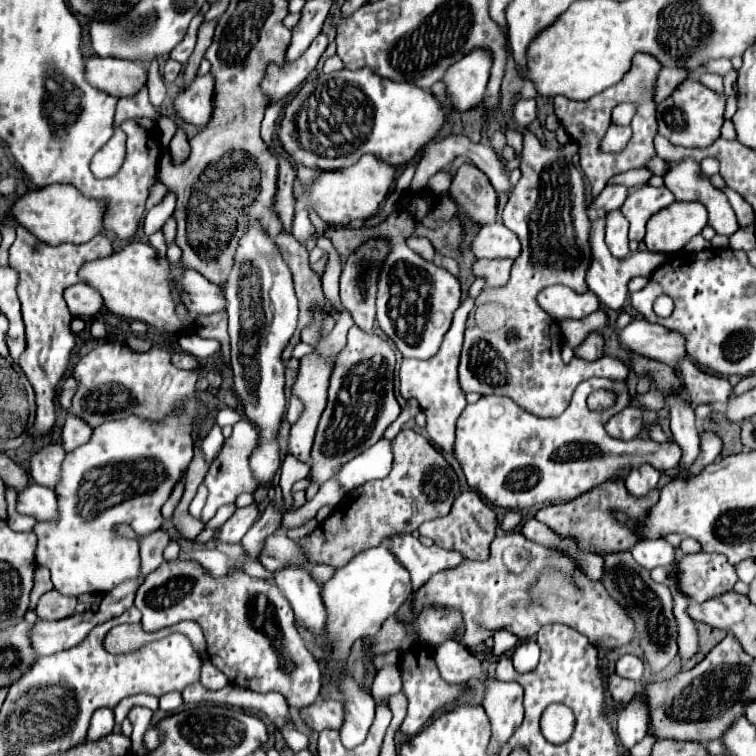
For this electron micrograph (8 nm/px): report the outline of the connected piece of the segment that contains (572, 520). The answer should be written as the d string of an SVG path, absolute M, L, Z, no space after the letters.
M610 478L570 502L550 504L540 508L536 512L536 520L544 522L548 528L552 528L558 534L570 536L572 540L576 540L576 544L582 550L590 550L598 554L614 552L614 550L630 550L638 540L636 536L632 536L632 532L628 532L628 528L620 528L620 524L612 524L612 508L620 508L622 512L628 512L628 516L644 516L644 512L648 512L648 508L656 502L656 496L658 490L650 490L646 496L640 498L632 496L626 490L622 478Z

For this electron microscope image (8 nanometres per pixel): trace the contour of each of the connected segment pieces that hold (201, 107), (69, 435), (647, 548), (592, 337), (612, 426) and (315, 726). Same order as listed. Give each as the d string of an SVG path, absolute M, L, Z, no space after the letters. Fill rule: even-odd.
M208 72L198 76L190 88L178 94L176 98L176 112L190 124L204 128L214 110L214 76Z
M68 416L64 430L62 430L64 452L70 452L70 450L78 448L80 444L88 442L90 436L92 436L92 430L88 428L88 424L84 424L84 420L76 420L76 416Z
M644 540L638 542L630 552L634 560L646 570L652 570L656 566L666 568L676 560L676 548L666 540Z
M594 330L590 332L576 348L574 348L574 356L576 358L582 358L582 360L588 360L588 362L594 362L594 360L600 360L604 356L604 336L600 330Z
M624 408L606 422L606 432L618 440L632 440L642 430L642 426L642 412L636 412L634 408Z
M318 700L310 704L310 708L302 708L300 716L306 722L306 726L316 732L322 732L326 728L340 730L344 718L344 706L342 700Z

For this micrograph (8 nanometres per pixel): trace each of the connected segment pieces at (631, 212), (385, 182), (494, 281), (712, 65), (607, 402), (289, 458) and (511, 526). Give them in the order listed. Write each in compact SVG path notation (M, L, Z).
M646 184L646 186L632 190L620 208L620 212L630 222L630 240L642 242L644 226L650 220L650 216L654 216L658 210L670 206L672 202L674 202L674 196L672 196L672 192L668 192L666 186L654 188L654 186Z
M362 156L356 164L344 170L334 172L320 172L308 186L296 182L294 184L294 198L296 202L304 202L308 210L314 210L326 224L348 224L356 218L370 216L384 200L390 184L394 182L394 166L380 164L376 156Z
M498 258L494 260L474 261L474 274L484 276L488 286L504 286L510 280L512 259Z
M720 58L720 60L708 60L708 62L704 64L704 70L706 70L706 72L714 72L714 74L724 76L726 72L732 70L732 64L730 64L730 60L726 60L726 58Z
M603 389L592 392L587 399L587 405L591 410L605 410L614 402L615 394Z
M286 454L286 456L284 456L282 468L280 468L280 486L282 486L282 495L288 510L294 510L294 499L291 492L294 482L306 478L308 472L310 472L308 464L300 462L300 460L294 458L292 454Z
M508 510L508 512L504 514L504 518L500 520L500 528L502 528L504 532L516 530L520 524L522 524L522 514L516 512L516 510Z

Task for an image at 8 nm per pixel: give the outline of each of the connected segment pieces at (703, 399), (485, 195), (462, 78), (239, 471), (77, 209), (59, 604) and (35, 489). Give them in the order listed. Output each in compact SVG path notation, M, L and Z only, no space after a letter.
M680 360L678 370L694 406L726 402L732 394L732 384L728 380L702 372L690 360Z
M462 164L452 180L450 194L464 208L464 212L480 222L496 222L496 202L498 196L484 172L480 172L474 164Z
M474 50L444 72L446 100L454 110L470 110L480 104L490 76L490 64L492 58L488 52Z
M244 420L234 424L232 436L224 442L222 452L212 462L212 466L210 466L210 470L204 478L204 484L208 486L208 500L206 500L206 506L202 508L202 516L200 516L202 522L212 520L220 506L234 502L242 492L254 492L258 488L256 480L252 480L252 472L250 472L250 464L248 464L248 456L252 454L252 448L256 446L256 440L258 440L258 432L256 432L254 424L244 422Z
M50 184L40 190L30 190L22 194L8 210L8 218L24 226L44 244L52 244L52 246L64 242L76 242L76 244L88 242L92 236L102 232L102 216L104 216L104 208L100 200L88 200L80 196L80 192L76 192L72 186L64 186L64 184Z
M56 590L46 592L36 606L36 614L42 620L62 620L66 616L72 616L76 608L76 598L62 596Z
M28 484L16 500L16 512L32 516L36 520L56 518L56 494L40 484Z

